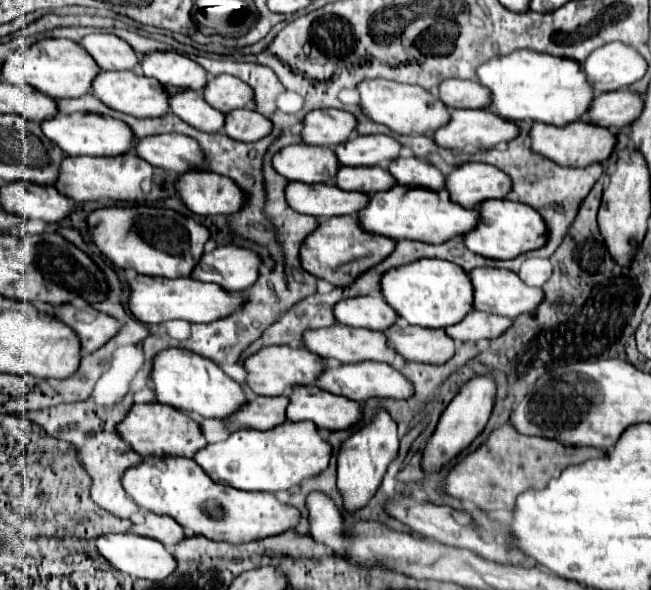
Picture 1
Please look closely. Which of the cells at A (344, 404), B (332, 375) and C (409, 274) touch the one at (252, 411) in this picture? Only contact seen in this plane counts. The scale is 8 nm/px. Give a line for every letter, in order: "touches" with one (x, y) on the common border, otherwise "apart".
A: touches (287, 408)
B: apart
C: apart

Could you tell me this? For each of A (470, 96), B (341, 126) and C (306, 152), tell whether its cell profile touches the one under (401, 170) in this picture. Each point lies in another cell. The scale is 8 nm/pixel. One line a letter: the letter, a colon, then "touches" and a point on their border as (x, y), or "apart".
A: apart
B: apart
C: apart

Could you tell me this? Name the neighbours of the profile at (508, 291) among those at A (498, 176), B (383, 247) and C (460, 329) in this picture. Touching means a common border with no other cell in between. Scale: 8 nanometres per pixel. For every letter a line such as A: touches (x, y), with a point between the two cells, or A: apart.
A: apart
B: apart
C: touches (494, 314)

